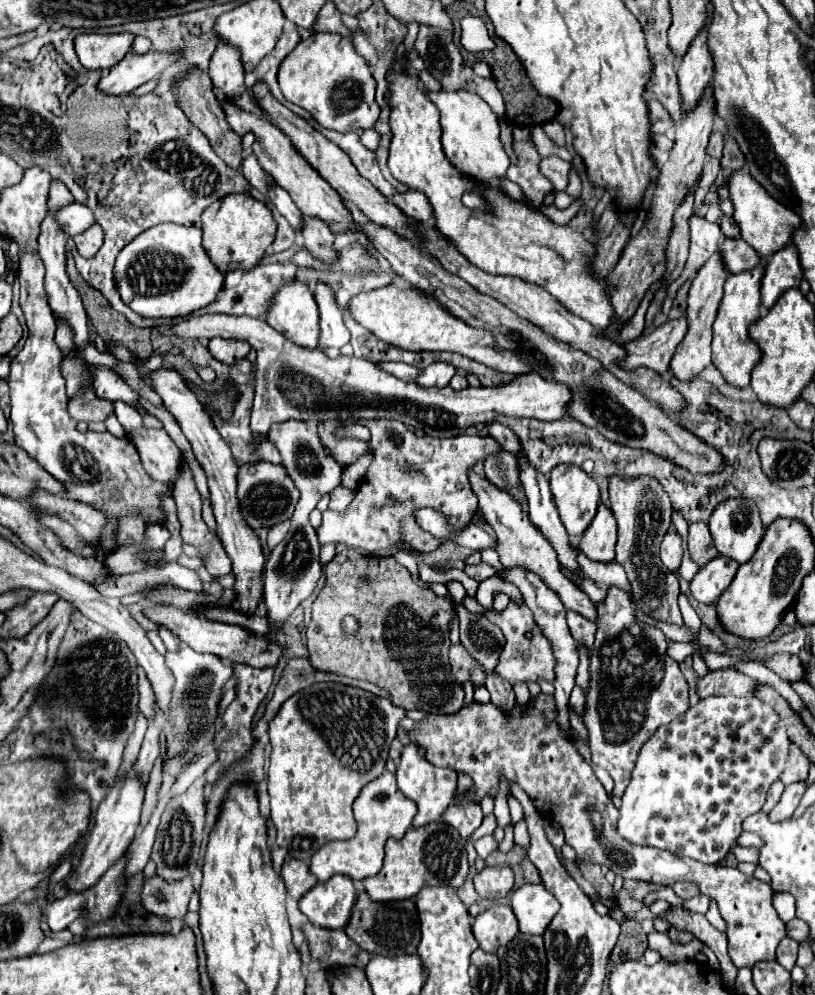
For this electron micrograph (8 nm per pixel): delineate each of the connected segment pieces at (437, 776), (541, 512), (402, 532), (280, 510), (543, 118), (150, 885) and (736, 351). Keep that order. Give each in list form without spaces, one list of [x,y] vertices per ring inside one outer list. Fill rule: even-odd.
[[[410,742],[402,750],[402,762],[396,768],[396,778],[398,778],[398,788],[402,790],[402,794],[406,798],[414,800],[416,806],[418,806],[418,812],[416,812],[414,822],[412,822],[412,826],[418,828],[418,826],[424,826],[428,822],[440,820],[442,812],[448,808],[448,804],[452,802],[452,798],[456,794],[458,774],[454,770],[450,770],[450,768],[438,768],[438,766],[430,764],[424,758],[424,754],[420,752],[418,744],[416,742]]]
[[[518,452],[518,464],[520,464],[520,480],[524,486],[524,492],[528,496],[528,516],[534,522],[534,526],[540,528],[540,532],[552,542],[552,546],[558,552],[558,562],[566,566],[568,570],[580,570],[576,562],[576,550],[568,540],[566,528],[560,522],[548,476],[540,474],[530,460],[526,460],[526,452]]]
[[[330,420],[318,426],[318,434],[322,444],[330,448],[338,464],[354,464],[364,452],[374,450],[374,462],[368,468],[364,480],[358,486],[356,498],[350,504],[346,514],[324,512],[322,526],[316,530],[318,542],[328,544],[344,544],[348,548],[362,550],[364,554],[378,554],[384,548],[394,546],[396,542],[408,542],[418,552],[434,552],[442,546],[442,540],[430,536],[418,524],[414,524],[414,510],[416,508],[436,508],[448,516],[448,520],[462,528],[462,524],[470,524],[472,516],[478,508],[478,500],[468,484],[468,470],[474,462],[484,460],[490,452],[500,450],[500,444],[490,436],[454,436],[454,438],[432,438],[422,436],[418,438],[398,420],[356,420],[370,430],[370,442],[362,440],[338,440],[336,428],[338,422]],[[410,466],[410,472],[402,468]]]
[[[256,462],[256,464],[244,464],[238,470],[238,500],[242,508],[244,520],[250,524],[250,528],[270,528],[278,522],[284,522],[290,518],[290,512],[294,512],[294,506],[298,502],[298,488],[290,480],[288,472],[284,472],[282,466],[270,464],[270,462]]]
[[[498,40],[496,48],[494,48],[492,52],[470,54],[470,52],[462,50],[462,56],[464,56],[464,58],[474,58],[474,62],[476,62],[476,60],[486,60],[486,62],[492,66],[492,74],[494,74],[494,78],[496,78],[498,90],[500,90],[502,96],[504,96],[508,120],[512,120],[512,122],[516,122],[516,124],[534,126],[534,122],[536,122],[536,124],[542,124],[542,122],[548,122],[548,120],[556,118],[556,114],[558,114],[558,104],[556,104],[554,100],[550,100],[550,98],[538,96],[538,94],[534,92],[534,86],[532,86],[532,82],[530,82],[530,78],[528,78],[524,66],[520,64],[518,56],[512,52],[512,48],[510,48],[506,42]],[[534,112],[536,112],[536,114],[534,114]]]
[[[160,876],[144,878],[140,892],[142,906],[156,916],[166,918],[184,918],[188,912],[188,900],[192,896],[192,878],[186,876],[178,882],[166,882]]]
[[[766,260],[752,268],[752,272],[730,274],[724,282],[724,296],[712,324],[712,362],[722,372],[728,384],[746,388],[750,384],[750,372],[760,360],[760,350],[756,342],[748,338],[748,326],[760,318],[760,280],[764,276]]]

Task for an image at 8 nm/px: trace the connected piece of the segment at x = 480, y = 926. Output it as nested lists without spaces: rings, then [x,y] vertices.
[[[494,904],[476,916],[472,932],[482,950],[496,952],[518,934],[518,920],[514,920],[514,912],[508,904]]]

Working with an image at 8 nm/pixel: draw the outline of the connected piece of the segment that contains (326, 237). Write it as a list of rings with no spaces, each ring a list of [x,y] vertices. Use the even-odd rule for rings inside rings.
[[[304,216],[302,236],[304,236],[306,250],[312,252],[316,258],[320,258],[324,262],[336,260],[336,250],[332,248],[334,234],[330,232],[330,228],[324,220],[314,220],[314,216]]]

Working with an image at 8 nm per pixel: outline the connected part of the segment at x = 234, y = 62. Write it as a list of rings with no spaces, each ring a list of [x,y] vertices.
[[[218,40],[210,60],[210,78],[218,88],[218,100],[238,98],[246,90],[242,60],[238,60],[238,48],[230,48],[230,44],[222,44],[222,40]]]

